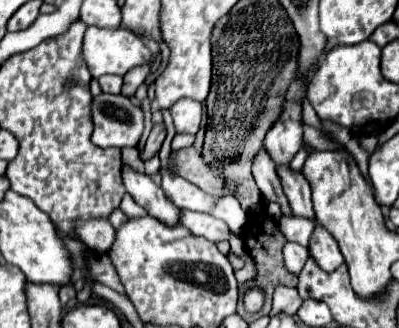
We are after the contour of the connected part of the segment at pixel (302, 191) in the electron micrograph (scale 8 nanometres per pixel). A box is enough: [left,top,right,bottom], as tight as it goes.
[277,166,313,218]

